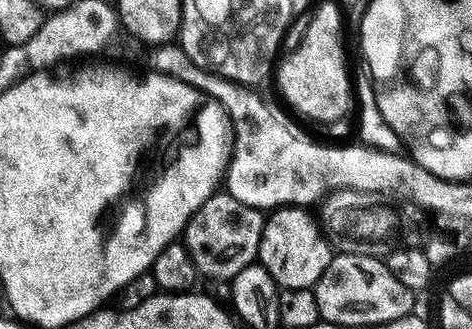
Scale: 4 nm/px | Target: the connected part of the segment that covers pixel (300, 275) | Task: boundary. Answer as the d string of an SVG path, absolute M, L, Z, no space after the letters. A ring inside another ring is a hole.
M298 206L276 208L266 215L263 224L257 262L267 269L269 276L273 276L276 286L285 290L312 289L321 272L329 268L333 257L331 243L323 237L320 225L314 223L307 213Z

